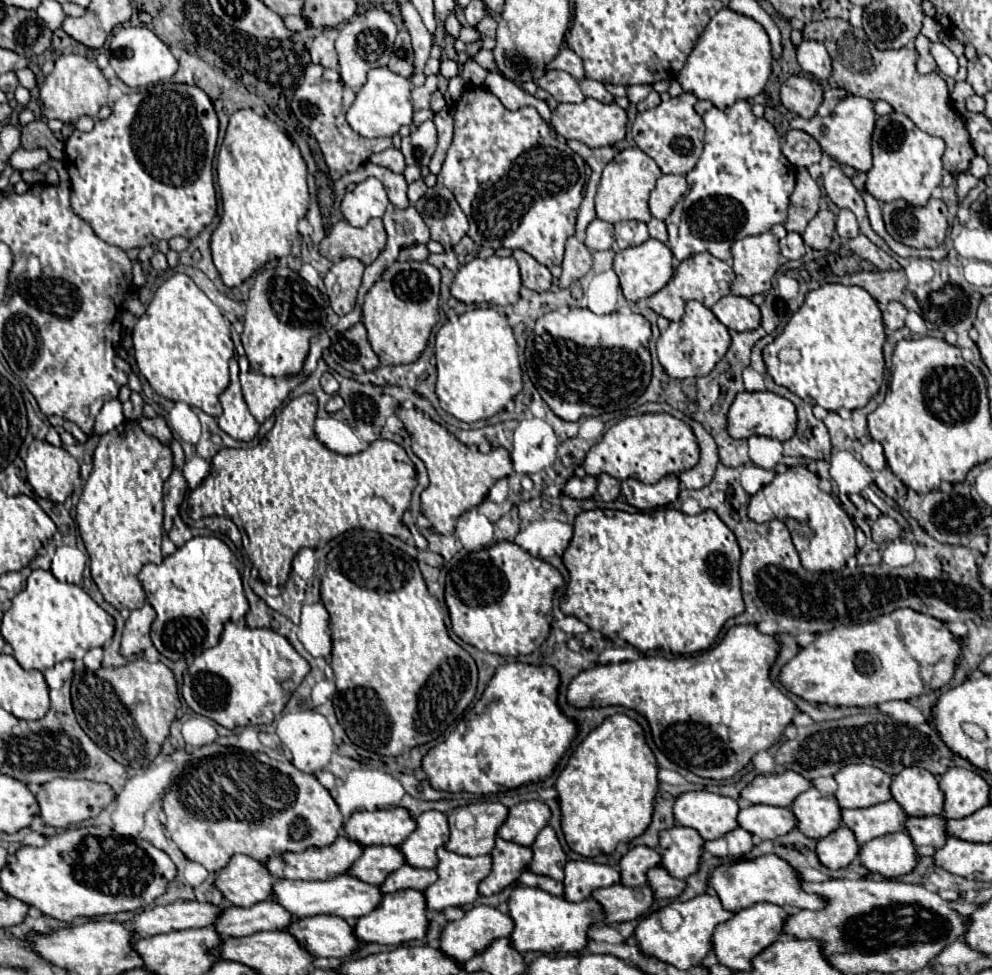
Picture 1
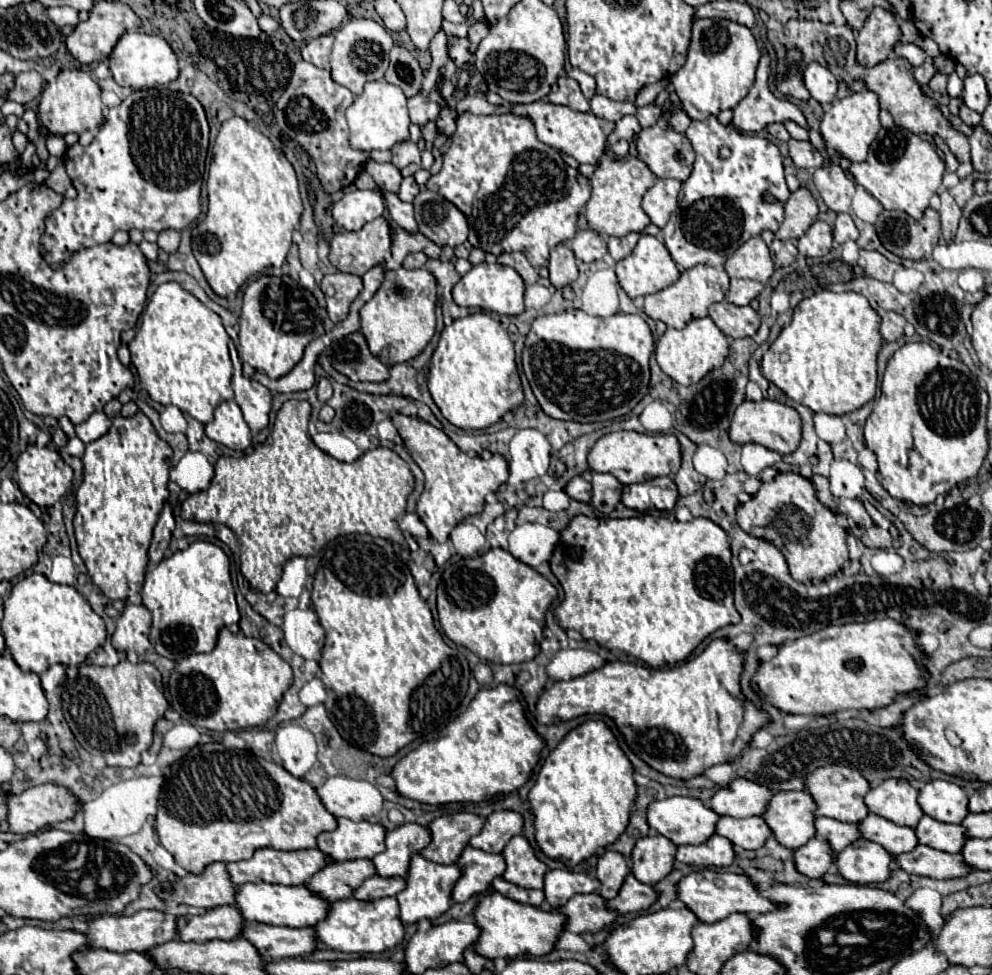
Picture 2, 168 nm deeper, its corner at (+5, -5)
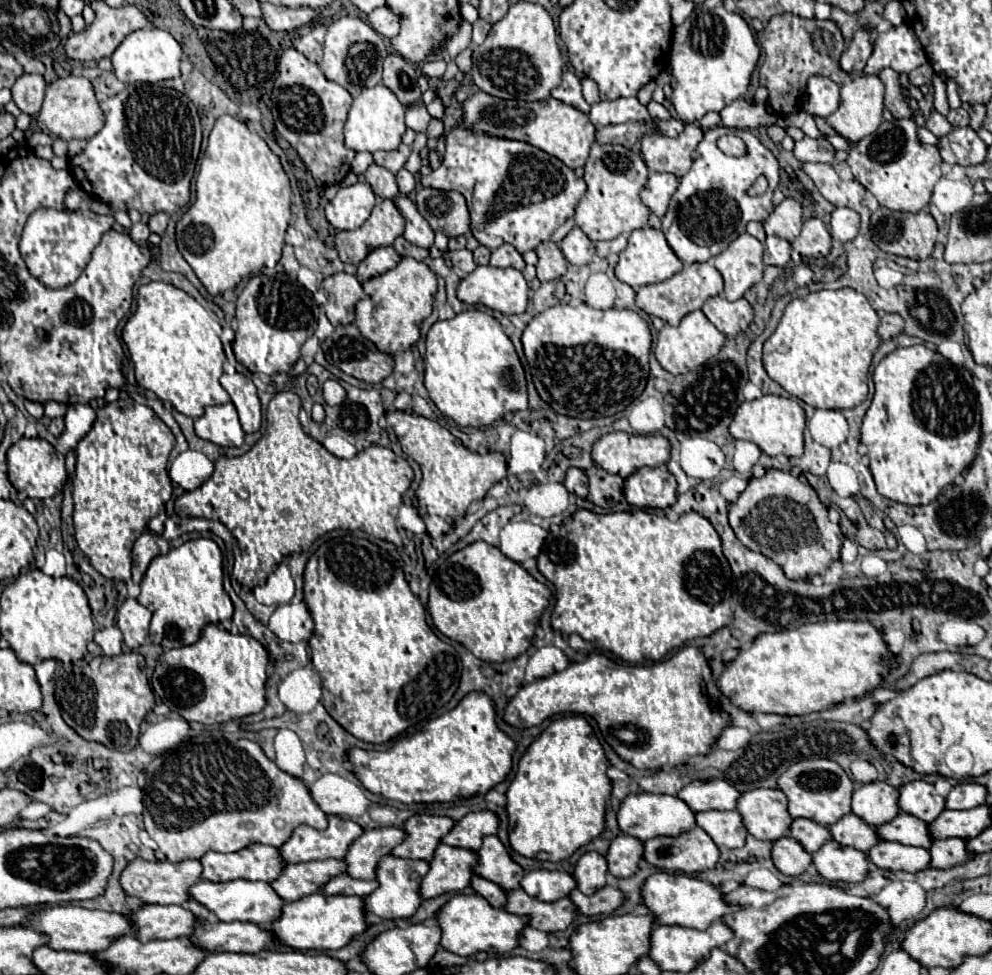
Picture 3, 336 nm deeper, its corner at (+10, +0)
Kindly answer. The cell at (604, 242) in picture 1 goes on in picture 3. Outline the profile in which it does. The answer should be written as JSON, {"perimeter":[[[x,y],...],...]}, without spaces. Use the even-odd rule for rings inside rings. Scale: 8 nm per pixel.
{"perimeter":[[[573,227],[559,243],[559,247],[565,259],[573,265],[587,265],[595,257],[595,243],[589,241],[589,237],[579,227]]]}

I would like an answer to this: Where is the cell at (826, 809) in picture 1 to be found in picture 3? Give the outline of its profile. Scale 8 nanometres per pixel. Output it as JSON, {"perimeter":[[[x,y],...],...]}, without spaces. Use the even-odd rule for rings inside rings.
{"perimeter":[[[781,789],[745,791],[739,797],[737,811],[743,815],[743,823],[745,823],[747,831],[749,831],[749,835],[753,835],[757,839],[777,841],[777,839],[789,835],[789,821],[793,821],[793,817],[789,817],[789,811],[785,809],[785,793],[781,793]]]}

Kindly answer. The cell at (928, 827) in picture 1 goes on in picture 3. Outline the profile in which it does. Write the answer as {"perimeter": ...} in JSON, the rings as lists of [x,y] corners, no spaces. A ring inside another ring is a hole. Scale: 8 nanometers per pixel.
{"perimeter":[[[849,813],[849,815],[841,817],[841,821],[833,823],[829,829],[831,829],[833,841],[837,841],[839,845],[845,845],[845,847],[865,851],[865,853],[881,841],[877,837],[875,827],[861,821],[861,817],[857,817],[855,813]]]}

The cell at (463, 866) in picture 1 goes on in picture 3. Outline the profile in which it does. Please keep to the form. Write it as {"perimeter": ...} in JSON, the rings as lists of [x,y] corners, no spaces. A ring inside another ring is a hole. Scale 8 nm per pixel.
{"perimeter":[[[385,855],[377,867],[379,887],[371,895],[365,897],[365,909],[383,919],[409,919],[411,915],[415,915],[415,911],[419,909],[419,905],[423,901],[419,889],[421,889],[421,877],[425,877],[427,871],[429,871],[427,861]]]}

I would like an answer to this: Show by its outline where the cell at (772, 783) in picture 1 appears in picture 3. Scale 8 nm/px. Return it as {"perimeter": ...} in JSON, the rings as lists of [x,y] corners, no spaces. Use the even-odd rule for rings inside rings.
{"perimeter":[[[709,779],[709,781],[693,781],[687,787],[683,787],[677,793],[679,799],[683,799],[695,813],[699,811],[731,811],[737,807],[737,797],[741,793],[721,779]]]}

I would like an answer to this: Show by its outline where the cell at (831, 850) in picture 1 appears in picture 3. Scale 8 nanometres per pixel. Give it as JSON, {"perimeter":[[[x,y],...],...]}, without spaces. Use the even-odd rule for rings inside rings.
{"perimeter":[[[781,837],[773,841],[773,851],[771,851],[775,867],[789,877],[797,877],[807,871],[811,865],[811,855],[801,849],[799,841],[793,841],[793,837]]]}

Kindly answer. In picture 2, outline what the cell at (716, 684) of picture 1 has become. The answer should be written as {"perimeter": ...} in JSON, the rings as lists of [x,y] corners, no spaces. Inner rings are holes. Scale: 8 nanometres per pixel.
{"perimeter":[[[712,640],[698,656],[668,670],[656,670],[618,660],[606,662],[602,668],[592,670],[584,676],[566,682],[554,682],[540,694],[534,716],[538,724],[566,722],[576,716],[588,714],[608,716],[614,720],[616,728],[624,736],[624,742],[642,762],[646,762],[660,774],[686,780],[696,774],[702,774],[714,764],[728,762],[732,756],[740,756],[742,750],[748,746],[752,734],[768,722],[768,716],[754,704],[746,702],[740,694],[742,662],[742,652],[738,652],[736,646],[728,640]]]}

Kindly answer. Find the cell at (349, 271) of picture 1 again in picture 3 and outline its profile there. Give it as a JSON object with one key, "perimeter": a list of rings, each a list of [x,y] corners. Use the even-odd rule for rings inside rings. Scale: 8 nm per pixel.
{"perimeter":[[[335,273],[323,281],[327,303],[323,305],[327,319],[337,325],[349,325],[355,319],[355,303],[365,297],[361,283],[355,275]]]}

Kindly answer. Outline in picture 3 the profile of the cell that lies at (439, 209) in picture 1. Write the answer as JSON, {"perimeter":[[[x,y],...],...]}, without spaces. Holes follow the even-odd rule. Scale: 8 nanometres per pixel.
{"perimeter":[[[419,189],[415,203],[435,233],[457,237],[469,231],[469,211],[463,195],[455,191]]]}

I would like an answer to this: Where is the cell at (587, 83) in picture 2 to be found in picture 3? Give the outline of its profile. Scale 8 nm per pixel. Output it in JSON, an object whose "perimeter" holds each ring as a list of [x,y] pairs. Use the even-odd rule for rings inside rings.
{"perimeter":[[[583,77],[581,79],[581,85],[583,85],[583,97],[587,103],[597,103],[599,101],[599,89],[597,89],[597,83],[591,79],[591,77]]]}

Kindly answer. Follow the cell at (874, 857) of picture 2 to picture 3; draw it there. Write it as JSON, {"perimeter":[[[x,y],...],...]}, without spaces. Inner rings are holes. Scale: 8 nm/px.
{"perimeter":[[[829,841],[813,853],[813,865],[833,883],[859,883],[869,873],[867,853],[837,845],[837,841]]]}

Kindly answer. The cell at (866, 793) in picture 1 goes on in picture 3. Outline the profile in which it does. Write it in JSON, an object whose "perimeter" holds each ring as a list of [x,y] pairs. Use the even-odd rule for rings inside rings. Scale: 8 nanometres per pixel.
{"perimeter":[[[831,759],[797,761],[779,777],[779,789],[789,799],[787,809],[791,817],[805,817],[821,825],[833,825],[835,821],[839,821],[843,815],[851,811],[853,781],[843,771],[843,767]]]}

